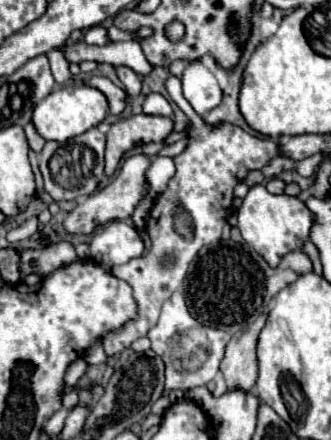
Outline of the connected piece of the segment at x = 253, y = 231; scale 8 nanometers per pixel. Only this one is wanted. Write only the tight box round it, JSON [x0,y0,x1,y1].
[237,184,315,268]

